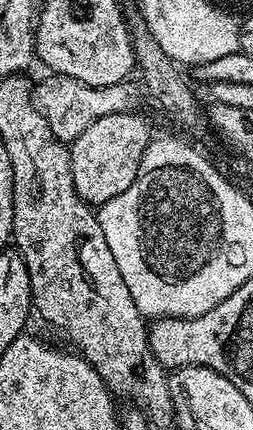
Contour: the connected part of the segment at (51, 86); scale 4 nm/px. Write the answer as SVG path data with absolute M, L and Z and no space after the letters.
M59 75L49 76L49 81L37 84L34 89L36 106L40 108L40 114L46 118L48 125L56 140L71 143L90 127L98 119L115 113L127 113L133 108L132 96L136 93L137 82L129 79L122 83L114 83L110 87L90 87L78 79L61 77Z

